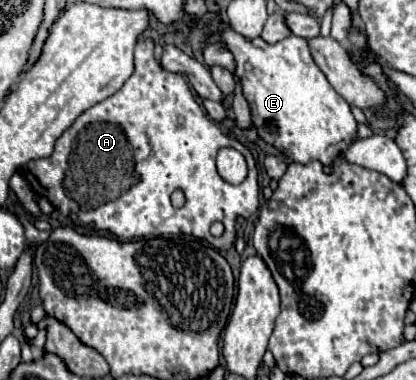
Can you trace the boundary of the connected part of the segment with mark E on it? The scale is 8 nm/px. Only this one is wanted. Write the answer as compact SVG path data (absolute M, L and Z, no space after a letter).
M230 26L224 34L214 34L210 38L210 42L218 42L218 40L224 40L228 50L234 54L236 74L242 82L244 96L250 104L252 124L258 130L258 136L266 144L280 150L292 162L308 164L308 162L318 160L322 162L324 172L332 172L334 160L338 160L340 154L358 138L358 122L354 120L348 102L332 88L324 72L312 60L308 40L298 38L298 36L288 36L276 44L266 44L262 38L254 38L248 42L246 38L236 34Z

